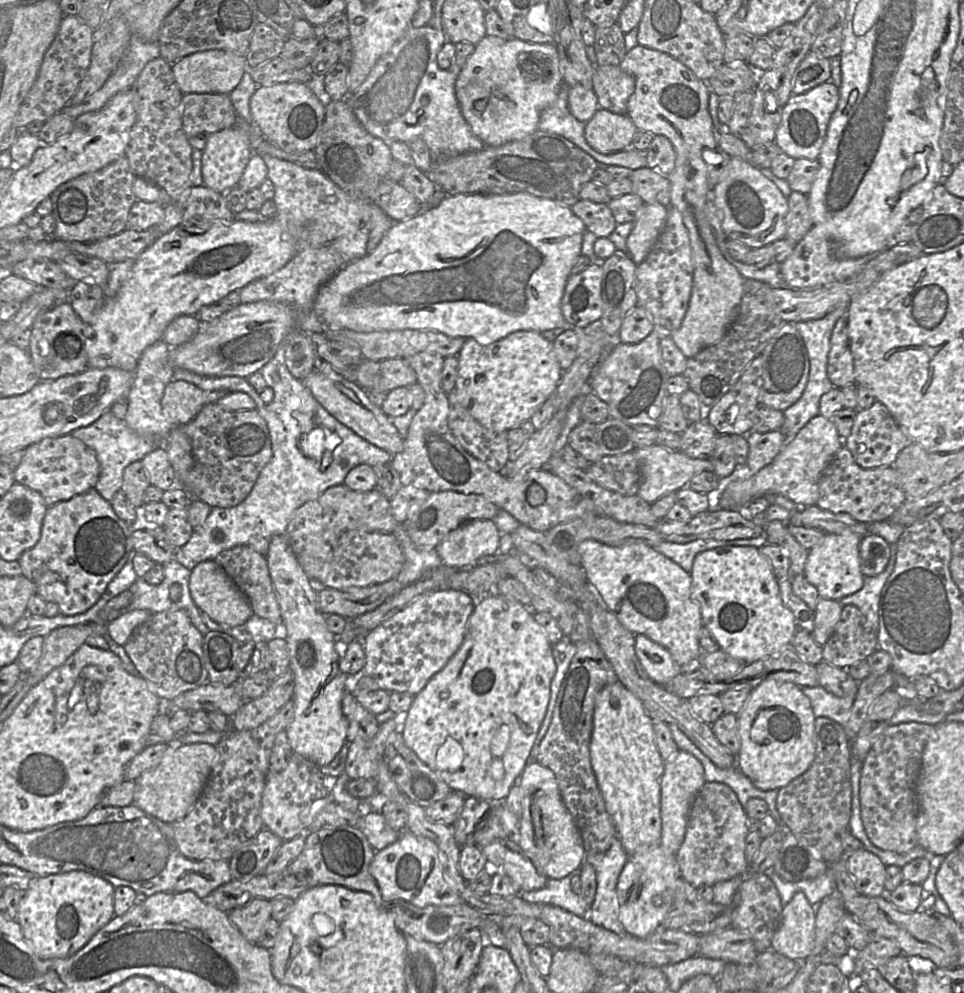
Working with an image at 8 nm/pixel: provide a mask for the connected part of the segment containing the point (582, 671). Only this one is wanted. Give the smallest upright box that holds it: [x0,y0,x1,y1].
[537,639,618,855]

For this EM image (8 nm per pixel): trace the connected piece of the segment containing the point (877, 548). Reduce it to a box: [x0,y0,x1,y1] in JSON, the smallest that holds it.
[859,534,890,576]

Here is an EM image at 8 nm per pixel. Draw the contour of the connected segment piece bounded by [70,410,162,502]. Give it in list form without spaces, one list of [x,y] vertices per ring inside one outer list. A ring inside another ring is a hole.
[[[110,410],[104,412],[92,424],[72,431],[70,435],[80,439],[96,452],[101,471],[95,488],[108,502],[111,502],[117,491],[121,489],[125,468],[132,462],[142,460],[145,455],[162,446],[159,440],[138,435],[124,419],[117,418]]]

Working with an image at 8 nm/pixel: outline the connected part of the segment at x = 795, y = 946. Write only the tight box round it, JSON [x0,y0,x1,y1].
[771,892,815,961]

